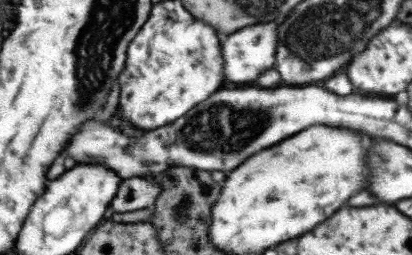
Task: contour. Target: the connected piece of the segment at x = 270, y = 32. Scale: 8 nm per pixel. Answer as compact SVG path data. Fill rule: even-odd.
M268 23L268 25L250 25L246 29L240 29L236 33L228 36L228 41L224 41L224 57L226 81L232 83L250 83L256 81L264 71L275 68L276 51L278 51L278 23Z

